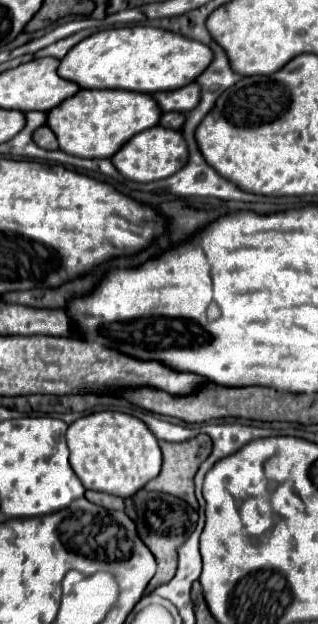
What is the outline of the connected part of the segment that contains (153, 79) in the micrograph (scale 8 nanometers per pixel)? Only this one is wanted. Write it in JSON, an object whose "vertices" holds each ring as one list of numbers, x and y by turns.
{"vertices":[[124,26,124,28,112,28,96,32,88,38,84,38,68,56,60,60,58,76,64,80,70,80,74,84,80,84,80,88,120,88,120,90,134,90,134,92,162,92,172,88,182,88,184,84,194,82,200,72,212,62,212,52,202,42,184,38,180,34,172,34,168,30,152,28,152,26]]}

